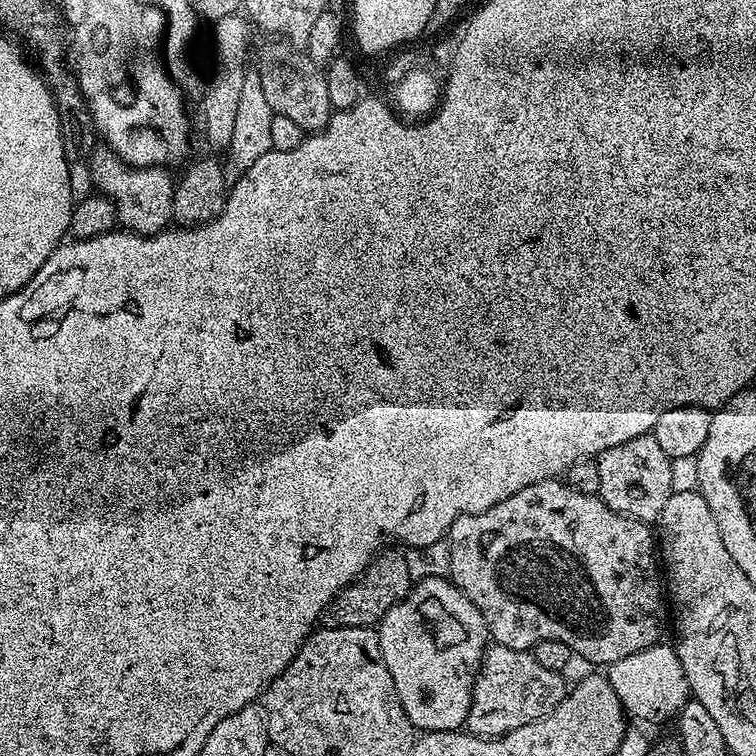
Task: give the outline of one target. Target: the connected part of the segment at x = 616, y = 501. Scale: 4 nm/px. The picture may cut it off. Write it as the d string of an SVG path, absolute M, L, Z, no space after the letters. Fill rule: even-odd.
M652 435L630 438L630 442L622 442L622 446L610 446L610 450L595 457L595 461L601 487L598 495L610 510L635 520L659 521L666 502L673 494L670 486L672 459L659 448Z

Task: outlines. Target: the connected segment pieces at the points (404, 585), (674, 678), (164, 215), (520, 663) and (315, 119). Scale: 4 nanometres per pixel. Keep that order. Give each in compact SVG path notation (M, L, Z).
M389 546L377 552L374 559L364 569L364 575L359 576L352 584L347 584L339 594L328 604L324 611L322 624L325 628L370 628L379 625L380 619L390 610L390 606L397 604L400 599L412 589L414 583L406 566L405 553L399 547Z
M661 642L636 654L630 654L629 657L609 665L606 670L608 681L618 694L625 711L631 717L634 715L644 722L675 719L692 696L685 671L682 670L681 659L675 649L666 644Z
M99 146L86 156L86 163L90 170L92 187L99 195L105 196L114 202L116 222L121 229L136 232L140 236L153 236L164 231L173 223L172 211L174 210L174 176L164 166L133 168L114 150L107 146Z
M492 642L484 649L480 669L472 683L472 702L466 721L467 731L487 740L505 736L518 726L526 726L538 718L552 713L566 695L564 676L554 670L546 670L536 662L531 651L519 652L510 646Z
M272 38L269 41L269 44L264 44L260 48L258 69L260 71L261 91L265 94L273 113L298 122L298 126L302 126L305 133L321 132L330 122L334 111L330 102L330 93L326 90L325 69L321 65L315 64L308 57L307 51L301 50L297 45L283 38Z

